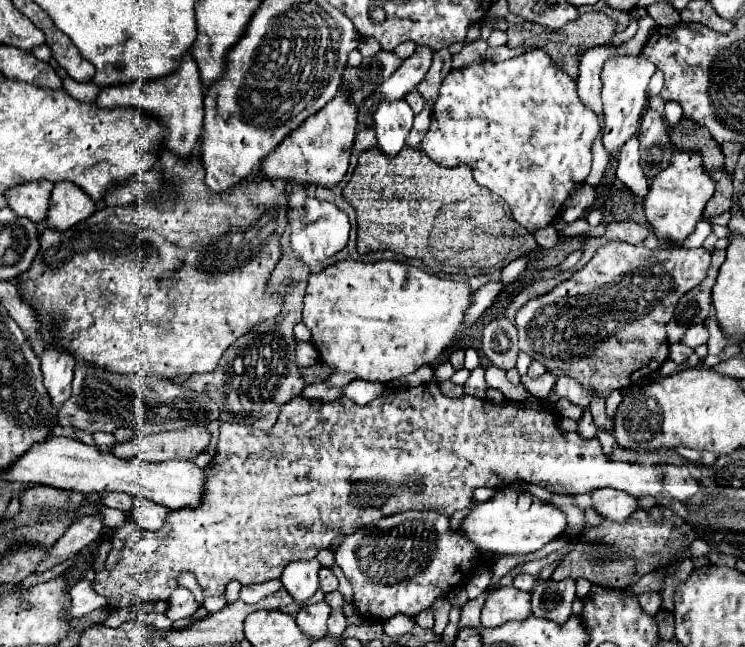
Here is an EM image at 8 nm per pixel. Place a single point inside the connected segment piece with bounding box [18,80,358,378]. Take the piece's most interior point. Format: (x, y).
(160, 287)

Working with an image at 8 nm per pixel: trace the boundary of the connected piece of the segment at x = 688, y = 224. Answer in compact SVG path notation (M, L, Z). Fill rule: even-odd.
M676 152L668 168L652 180L650 192L644 200L644 212L654 228L654 234L662 240L672 240L672 242L680 242L688 238L694 232L698 220L702 218L704 206L714 192L716 192L716 184L708 176L708 172L704 172L704 164L700 156L690 152Z

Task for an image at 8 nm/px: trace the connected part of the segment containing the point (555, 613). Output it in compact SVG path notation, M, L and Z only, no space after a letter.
M572 578L536 584L532 592L532 614L538 618L564 624L572 614L572 602L576 598L576 582Z

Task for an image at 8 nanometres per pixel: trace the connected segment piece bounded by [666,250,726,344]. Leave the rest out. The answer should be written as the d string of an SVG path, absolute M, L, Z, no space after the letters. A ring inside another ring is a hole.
M714 250L712 252L712 264L708 270L708 276L704 278L704 282L700 286L696 286L692 292L684 294L682 300L678 302L672 320L668 322L668 342L680 342L682 334L686 332L688 326L692 324L700 324L710 316L710 308L712 308L712 286L716 282L718 270L722 266L722 262L726 260L726 252L724 250Z

